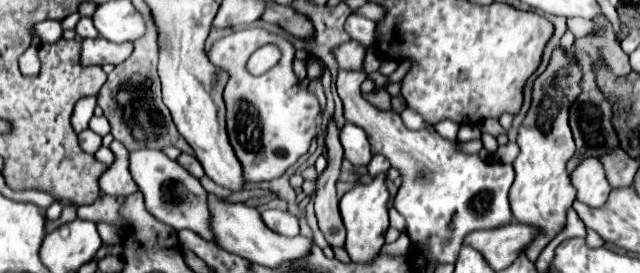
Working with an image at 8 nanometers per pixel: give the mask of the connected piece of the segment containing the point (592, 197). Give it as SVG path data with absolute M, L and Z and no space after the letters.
M586 158L574 172L572 172L572 184L578 190L578 200L592 206L600 208L608 200L610 194L610 184L606 180L604 168L600 166L600 160L596 158Z

